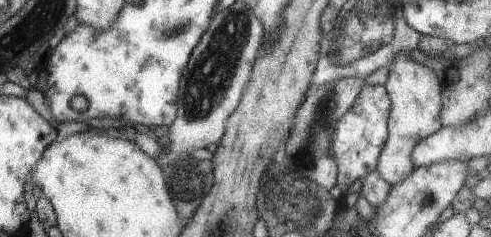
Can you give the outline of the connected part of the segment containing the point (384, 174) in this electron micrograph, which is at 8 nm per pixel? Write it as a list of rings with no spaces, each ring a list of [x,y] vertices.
[[[398,52],[392,59],[388,79],[383,85],[390,100],[390,111],[387,117],[387,138],[380,150],[374,171],[390,185],[400,183],[413,170],[412,148],[425,137],[432,135],[442,127],[439,115],[441,112],[441,84],[436,74],[429,68],[408,59],[407,52]]]

